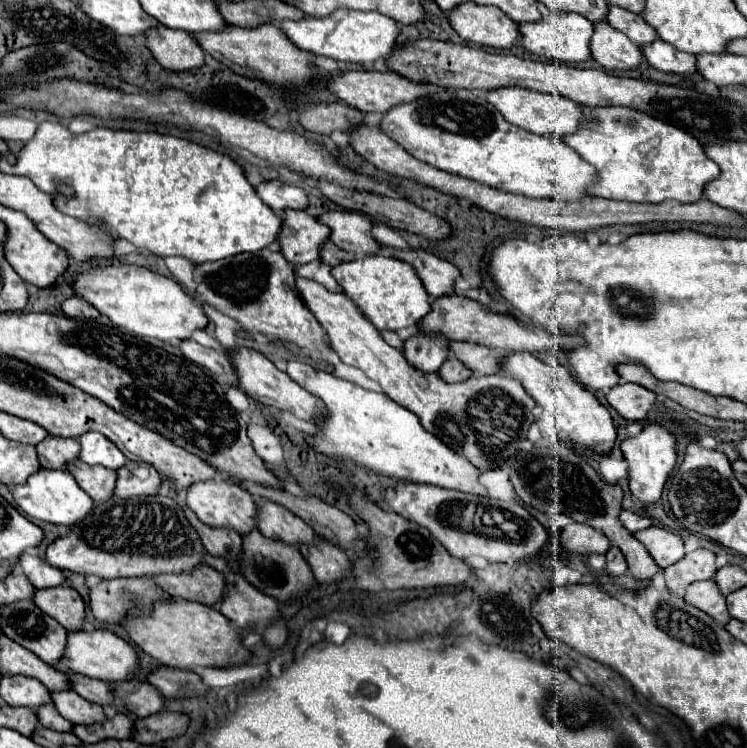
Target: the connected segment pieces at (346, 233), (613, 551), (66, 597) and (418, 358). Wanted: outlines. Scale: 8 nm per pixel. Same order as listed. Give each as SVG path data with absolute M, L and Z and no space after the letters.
M328 211L318 221L332 229L330 241L340 249L354 253L356 257L368 257L380 253L380 243L372 235L372 219L352 211Z
M610 547L606 551L606 565L608 565L608 571L612 575L624 575L628 571L626 559L624 559L624 555L622 555L622 551L618 547Z
M58 585L48 589L36 589L32 599L46 615L54 617L66 631L78 631L84 623L86 605L76 589L70 585Z
M418 331L410 335L404 343L406 359L420 371L438 371L438 367L446 361L450 353L450 341L440 333L424 333Z

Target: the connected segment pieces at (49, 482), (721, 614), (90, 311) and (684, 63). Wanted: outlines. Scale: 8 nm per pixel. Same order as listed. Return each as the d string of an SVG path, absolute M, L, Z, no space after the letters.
M40 469L38 473L30 475L30 479L22 485L12 485L10 487L16 505L32 519L48 521L48 523L58 523L58 525L74 525L82 521L90 509L92 509L92 499L78 487L74 477L64 471L64 469Z
M714 579L696 581L696 583L688 585L684 597L686 597L688 603L692 603L698 609L702 609L704 613L708 613L718 623L726 625L730 621L730 613L726 609L726 597L720 593L720 589L718 589Z
M70 297L62 303L62 311L72 319L94 319L100 315L96 307L90 307L82 297Z
M656 39L642 47L644 57L652 67L664 73L678 73L678 75L694 75L696 73L696 57L686 55L684 51L678 51L676 47L670 47L670 43L662 43L662 39Z

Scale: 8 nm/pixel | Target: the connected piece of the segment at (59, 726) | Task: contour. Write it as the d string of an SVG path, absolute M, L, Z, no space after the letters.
M42 705L42 707L38 707L36 717L38 717L38 725L42 725L42 727L54 729L54 731L72 731L72 723L66 721L66 719L62 719L58 715L58 711L54 709L54 705Z

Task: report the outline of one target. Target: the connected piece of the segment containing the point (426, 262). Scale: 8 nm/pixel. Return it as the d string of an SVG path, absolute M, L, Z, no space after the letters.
M420 249L404 251L404 253L400 253L400 259L410 263L416 269L418 277L422 279L426 291L432 297L444 297L444 295L454 293L454 281L458 279L460 271L450 261L444 261L436 255L420 251Z

